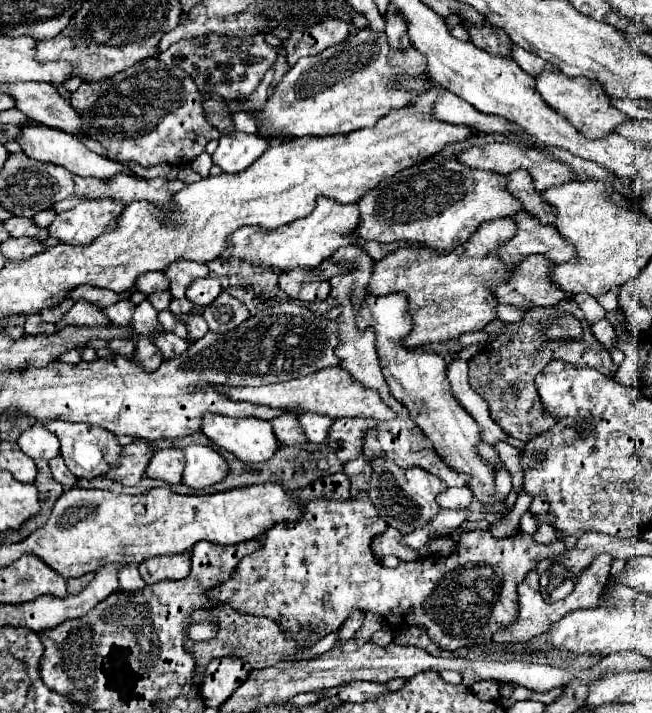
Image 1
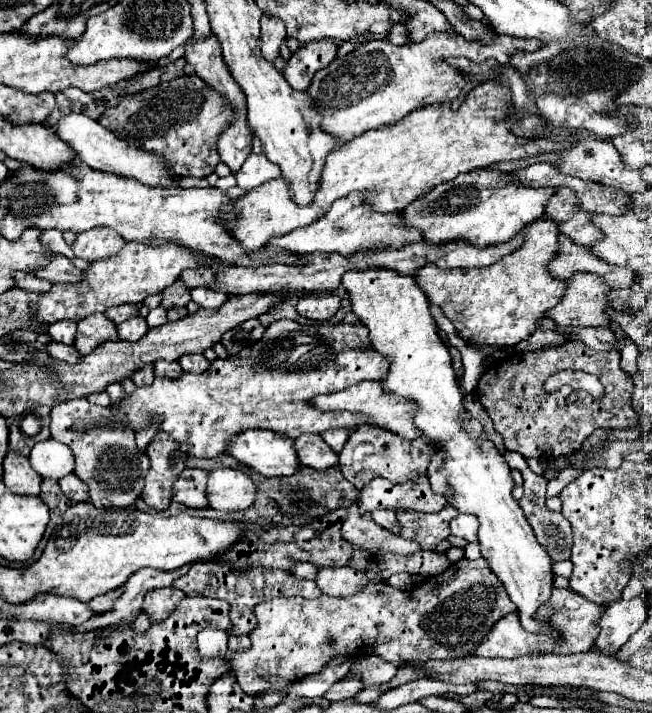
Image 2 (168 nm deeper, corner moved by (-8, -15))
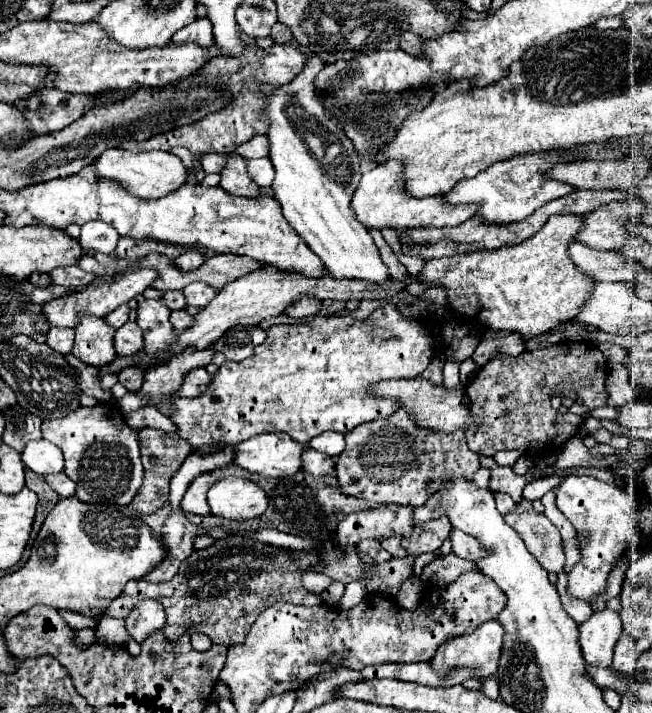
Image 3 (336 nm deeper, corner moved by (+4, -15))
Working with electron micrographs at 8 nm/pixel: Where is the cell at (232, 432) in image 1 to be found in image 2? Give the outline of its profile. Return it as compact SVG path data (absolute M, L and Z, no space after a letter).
M251 429L233 435L225 453L263 477L293 475L299 467L293 439L267 429Z

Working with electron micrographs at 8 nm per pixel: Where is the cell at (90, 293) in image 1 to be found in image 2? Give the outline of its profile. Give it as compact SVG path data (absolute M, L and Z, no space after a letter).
M117 305L117 307L109 307L109 311L105 311L105 315L113 321L113 323L123 323L135 315L139 315L135 305Z

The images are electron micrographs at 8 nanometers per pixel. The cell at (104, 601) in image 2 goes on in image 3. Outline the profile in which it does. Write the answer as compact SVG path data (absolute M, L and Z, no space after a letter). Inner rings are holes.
M233 533L227 539L217 539L203 551L193 551L193 555L181 563L181 571L177 571L171 581L129 581L125 591L113 599L109 609L101 615L125 619L125 615L129 615L129 611L137 607L141 599L157 599L167 611L165 637L169 641L177 641L189 629L191 633L207 635L213 645L241 645L249 633L249 627L255 623L257 615L269 607L269 603L285 601L305 607L323 603L321 595L315 595L303 587L301 577L311 569L309 563L313 563L313 553L297 551L293 555L293 551L281 551L281 547ZM229 545L257 545L257 549L229 553Z

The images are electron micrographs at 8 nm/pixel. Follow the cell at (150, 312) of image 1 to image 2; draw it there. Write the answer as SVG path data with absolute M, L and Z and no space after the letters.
M163 307L151 309L149 315L145 317L145 321L147 321L149 327L159 327L159 325L163 325L163 323L167 321L167 309L163 309Z

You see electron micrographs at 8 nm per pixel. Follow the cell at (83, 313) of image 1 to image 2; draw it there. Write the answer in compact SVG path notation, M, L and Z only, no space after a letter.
M93 313L77 323L77 339L73 347L83 355L109 339L117 339L115 323L109 321L103 313Z

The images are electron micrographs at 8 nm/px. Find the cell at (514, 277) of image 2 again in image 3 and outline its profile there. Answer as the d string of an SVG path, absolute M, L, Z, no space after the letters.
M553 215L531 239L495 251L475 251L431 259L425 263L423 281L447 287L451 307L467 317L479 315L489 329L519 331L525 339L543 335L553 327L573 321L581 303L593 291L593 279L569 261L567 247L581 231L581 215Z

